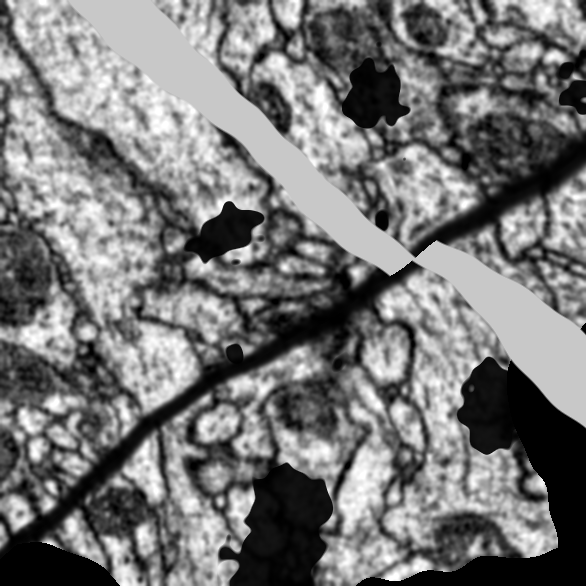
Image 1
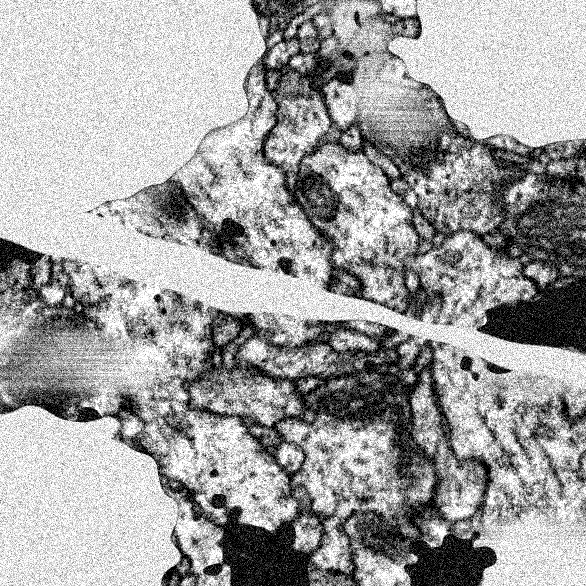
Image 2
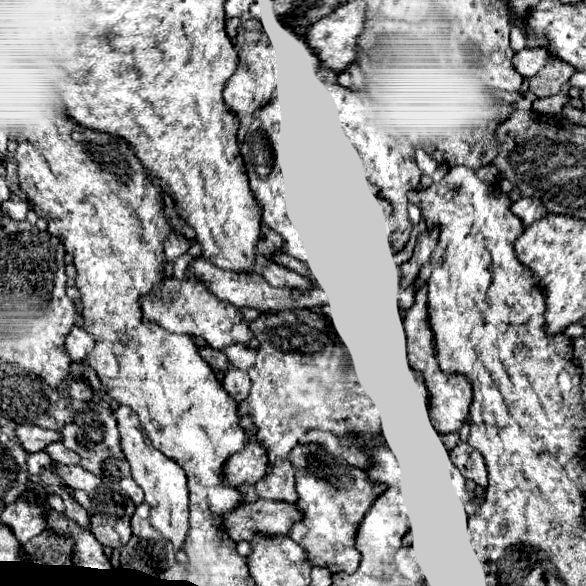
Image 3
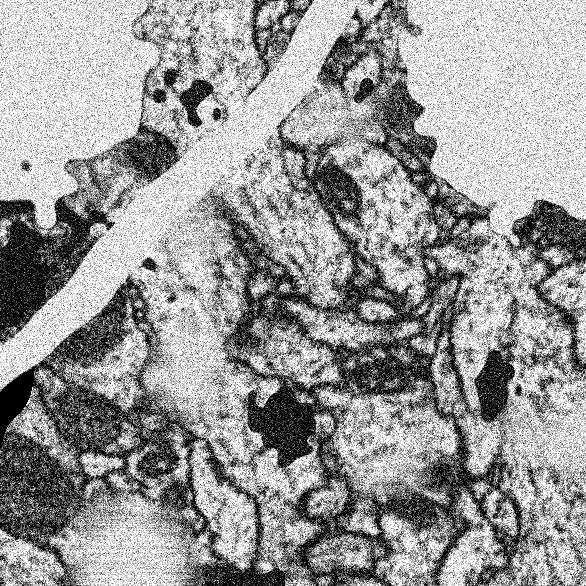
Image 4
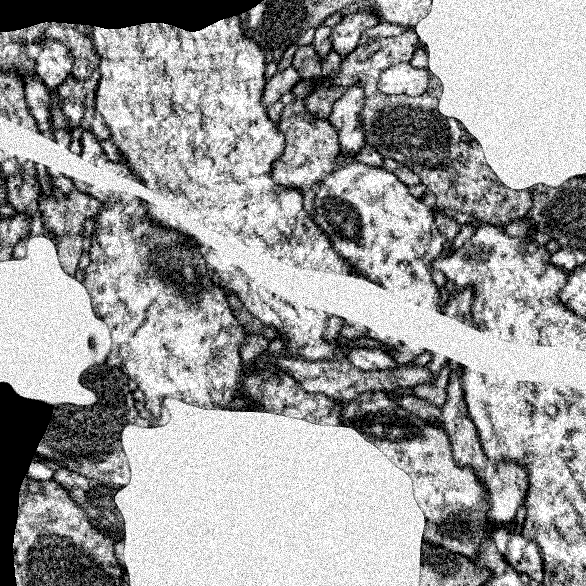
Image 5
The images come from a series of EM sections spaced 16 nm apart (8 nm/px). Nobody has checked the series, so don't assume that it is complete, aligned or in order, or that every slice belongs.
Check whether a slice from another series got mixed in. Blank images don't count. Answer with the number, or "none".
none

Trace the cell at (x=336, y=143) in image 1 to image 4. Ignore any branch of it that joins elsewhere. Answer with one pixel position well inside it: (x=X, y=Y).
(x=371, y=196)

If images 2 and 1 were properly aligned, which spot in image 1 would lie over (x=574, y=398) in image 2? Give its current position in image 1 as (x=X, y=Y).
(x=510, y=238)

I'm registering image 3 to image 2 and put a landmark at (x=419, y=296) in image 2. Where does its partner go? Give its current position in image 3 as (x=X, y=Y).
(x=420, y=228)

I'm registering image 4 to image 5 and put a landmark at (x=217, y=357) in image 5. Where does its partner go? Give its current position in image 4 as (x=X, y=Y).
(x=223, y=286)

